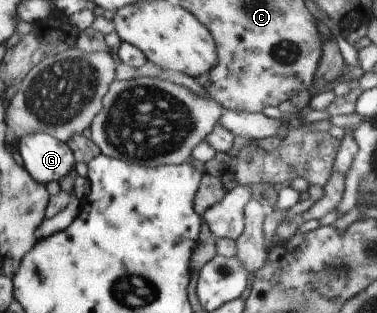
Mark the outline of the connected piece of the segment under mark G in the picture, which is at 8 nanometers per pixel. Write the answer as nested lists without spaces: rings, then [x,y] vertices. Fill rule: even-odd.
[[[49,133],[24,135],[19,138],[25,166],[42,183],[61,182],[77,168],[76,152],[68,142]]]

